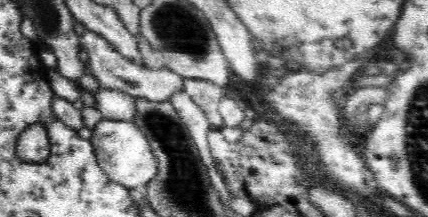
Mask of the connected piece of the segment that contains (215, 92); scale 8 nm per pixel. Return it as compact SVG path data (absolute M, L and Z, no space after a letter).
M186 78L184 81L184 92L189 94L191 100L201 107L201 111L205 112L207 122L213 129L221 129L223 126L223 118L218 112L219 101L225 95L221 87L201 78Z

